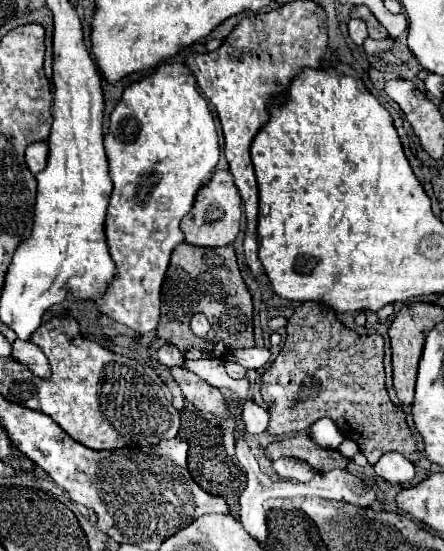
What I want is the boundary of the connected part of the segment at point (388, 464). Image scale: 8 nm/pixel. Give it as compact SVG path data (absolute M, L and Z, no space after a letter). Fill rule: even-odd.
M386 452L376 462L374 472L392 484L402 484L414 478L414 464L406 460L400 452Z

